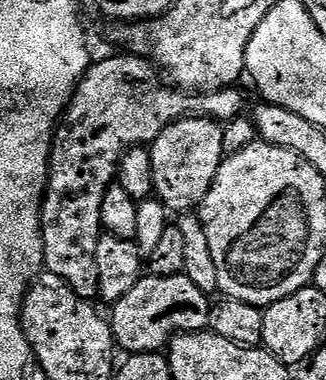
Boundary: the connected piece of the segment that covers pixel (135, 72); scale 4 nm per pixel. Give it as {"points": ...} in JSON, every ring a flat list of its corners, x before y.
{"points":[[130,54,118,55,119,56,107,56,104,60,96,59,94,63,88,67,87,73,79,79,79,84,75,87,75,93,71,99,71,105,69,105,66,112,63,113,59,121,59,126,55,129,55,136,51,140,51,161,49,162,49,170,47,171,47,190,43,193,43,205,39,211,41,234,43,235,42,267,46,269,46,271,57,274,57,278,62,278,62,280,79,295,80,300,94,301,99,294,99,283,97,282,97,242,100,236,104,235,103,223,101,222,101,202,105,202,105,190,109,190,111,185,116,183,119,175,119,163,123,155,127,153,127,149,154,144,156,138,162,134,170,124,176,124,178,120,188,116,201,116,216,122,228,122,242,117,245,112,245,110,243,110,243,96,239,93,240,89,238,87,222,88,219,92,204,92,202,94,184,92,164,83,155,65,148,62,148,60,143,60,139,56,132,56]]}

